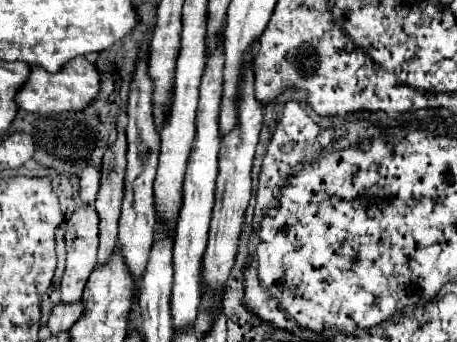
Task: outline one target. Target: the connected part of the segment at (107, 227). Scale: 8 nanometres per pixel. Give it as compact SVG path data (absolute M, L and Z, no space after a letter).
M117 130L115 142L107 148L103 156L103 176L101 188L95 200L95 208L99 212L99 264L105 264L117 248L117 224L121 214L123 200L123 180L127 168L127 140L125 132Z

